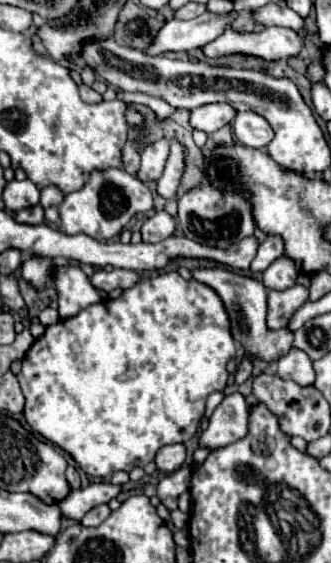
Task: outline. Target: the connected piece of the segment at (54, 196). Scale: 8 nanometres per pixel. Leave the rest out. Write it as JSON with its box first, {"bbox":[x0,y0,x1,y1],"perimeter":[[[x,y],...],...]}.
{"bbox":[40,187,64,209],"perimeter":[[[44,187],[40,193],[42,193],[40,205],[42,205],[44,209],[48,209],[48,207],[58,207],[60,201],[64,199],[64,193],[62,193],[60,189],[56,189],[56,187]]]}

